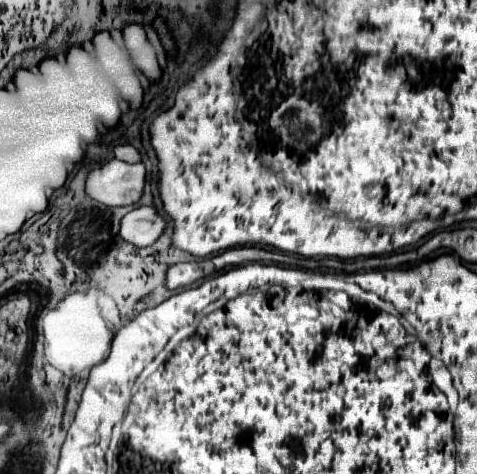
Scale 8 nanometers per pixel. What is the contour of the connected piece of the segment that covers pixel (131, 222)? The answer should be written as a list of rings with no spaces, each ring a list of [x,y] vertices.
[[[137,207],[121,219],[119,233],[127,243],[133,243],[135,247],[147,247],[157,241],[163,229],[165,221],[157,215],[155,207]]]

